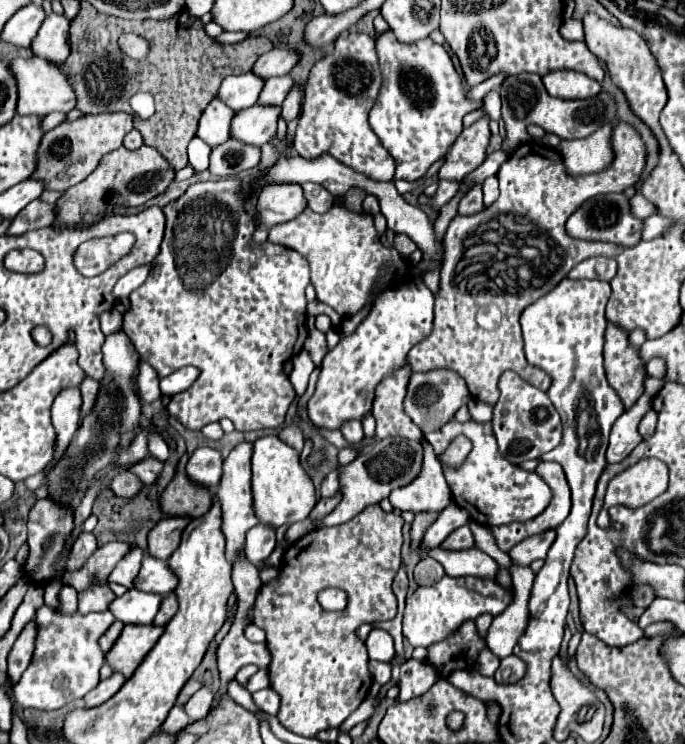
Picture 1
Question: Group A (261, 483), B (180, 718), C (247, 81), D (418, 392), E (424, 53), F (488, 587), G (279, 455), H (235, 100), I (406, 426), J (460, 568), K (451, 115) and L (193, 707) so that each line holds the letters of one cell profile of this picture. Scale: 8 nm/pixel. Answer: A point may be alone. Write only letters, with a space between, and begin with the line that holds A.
A G
B
C H
D
E K
F
I
J
L

